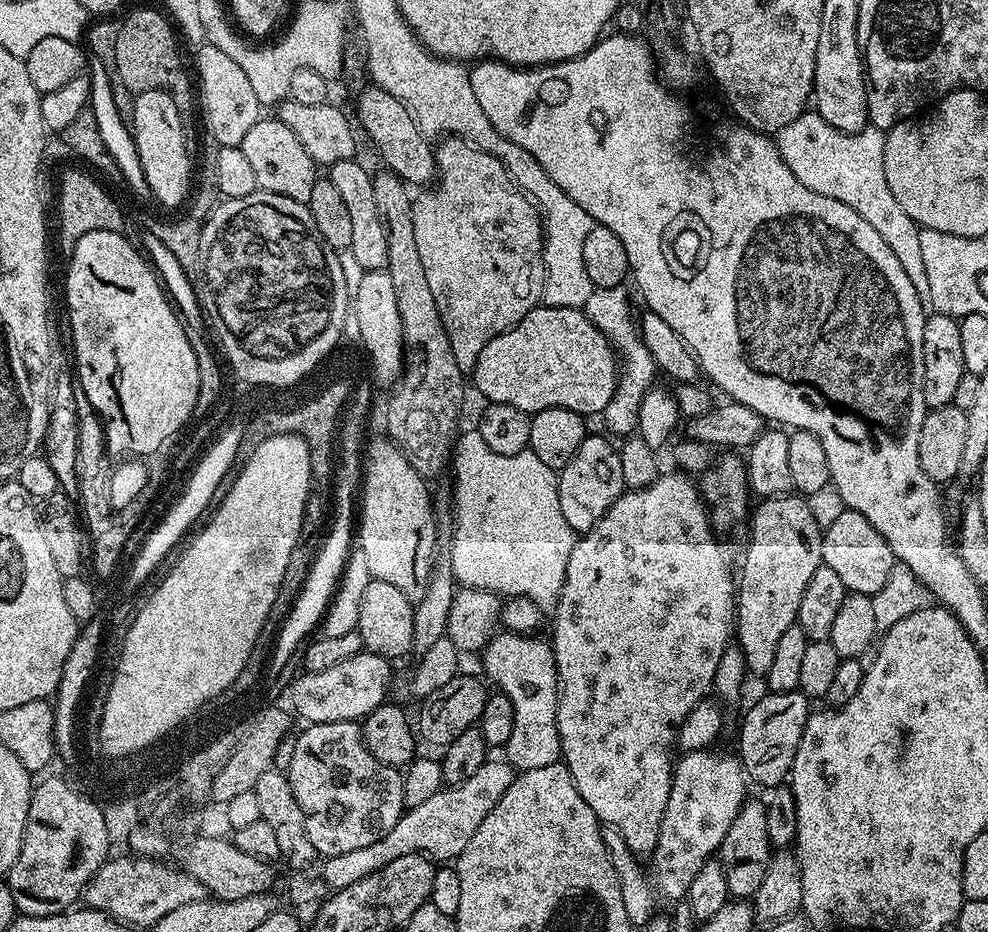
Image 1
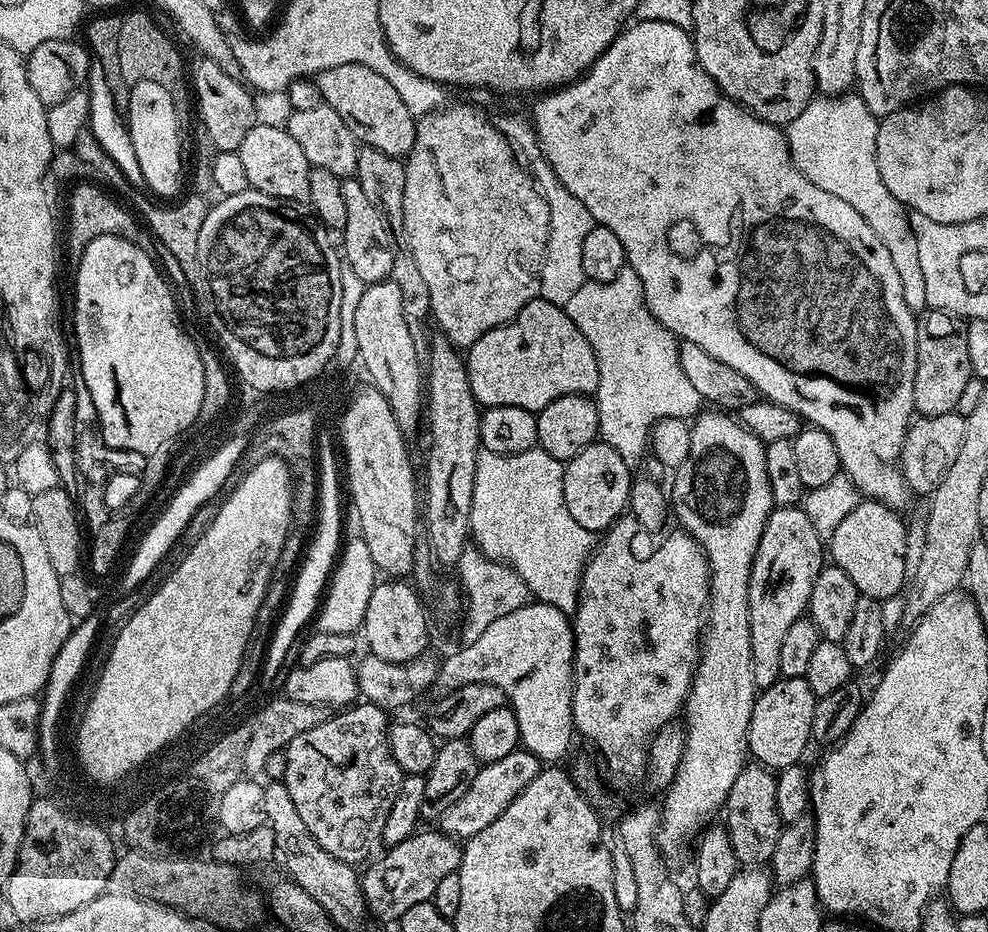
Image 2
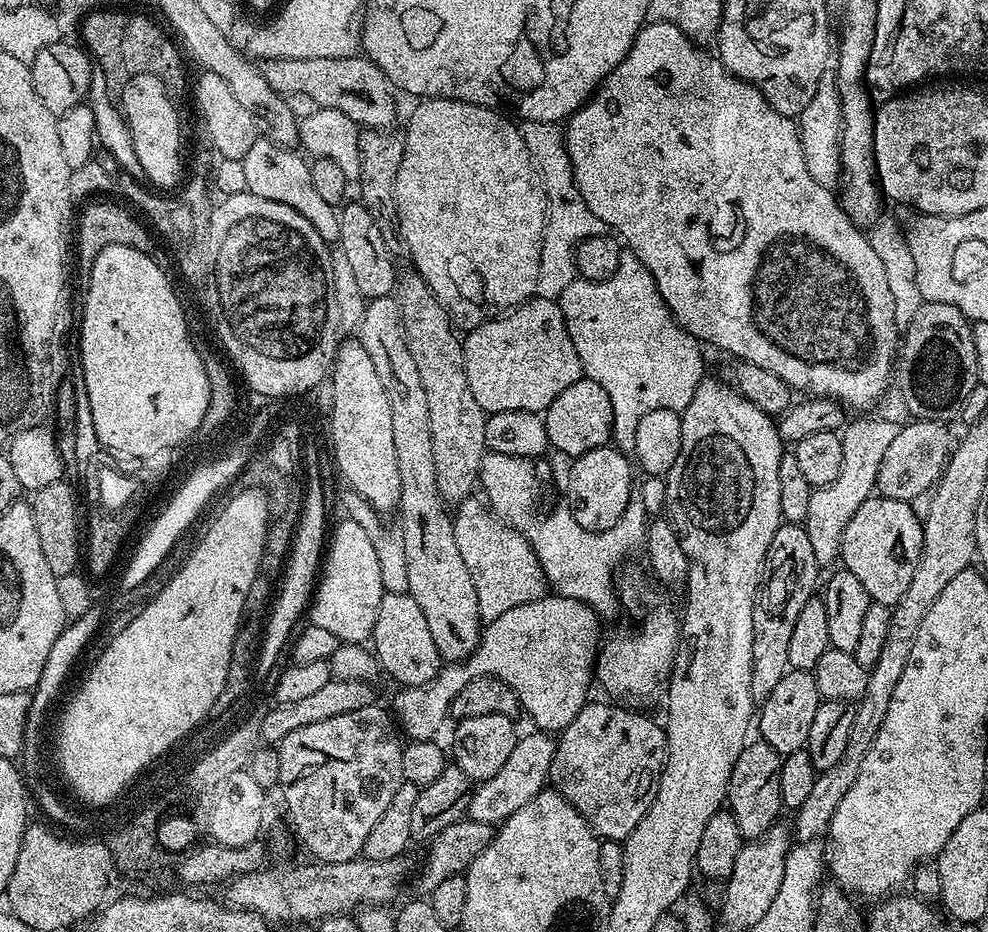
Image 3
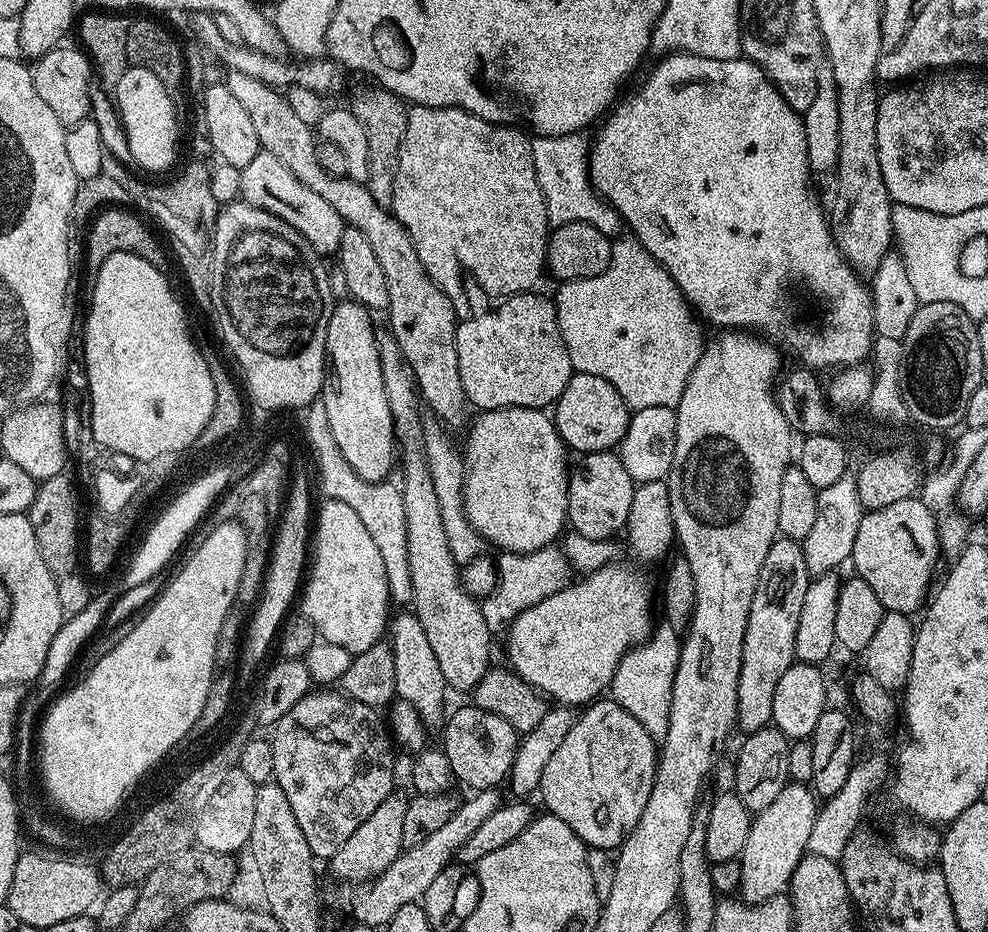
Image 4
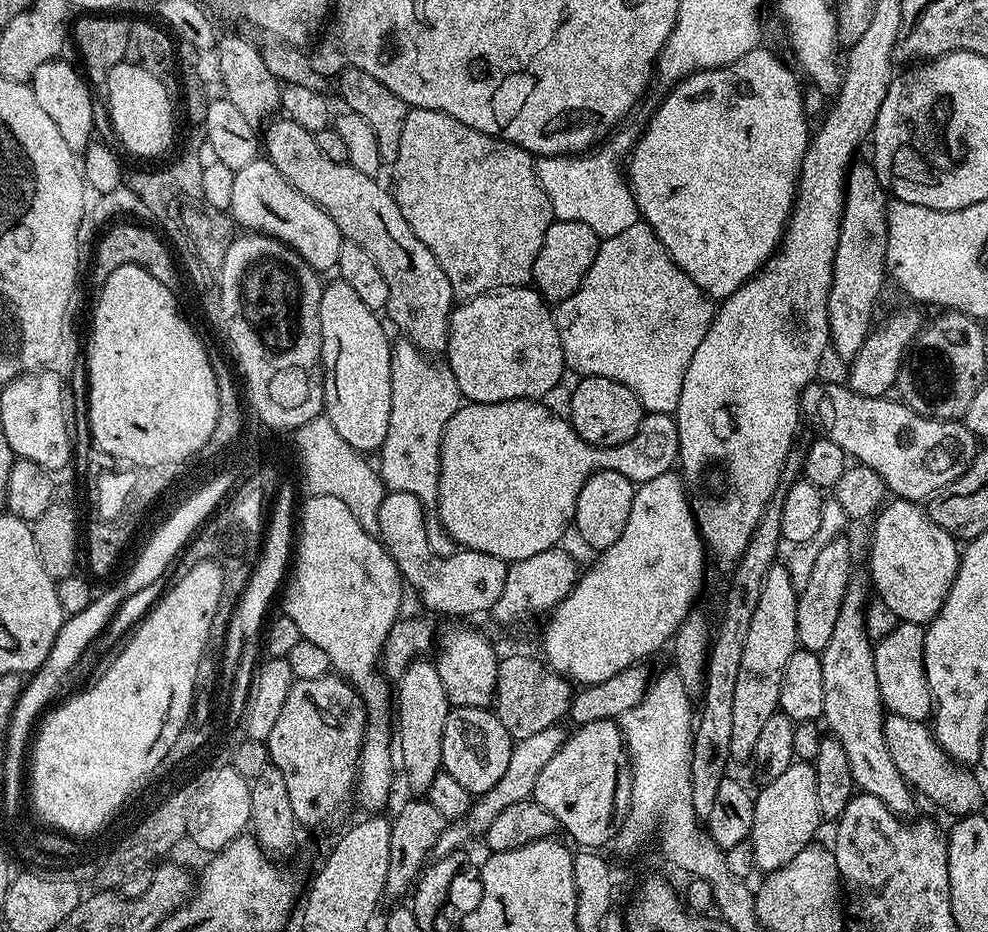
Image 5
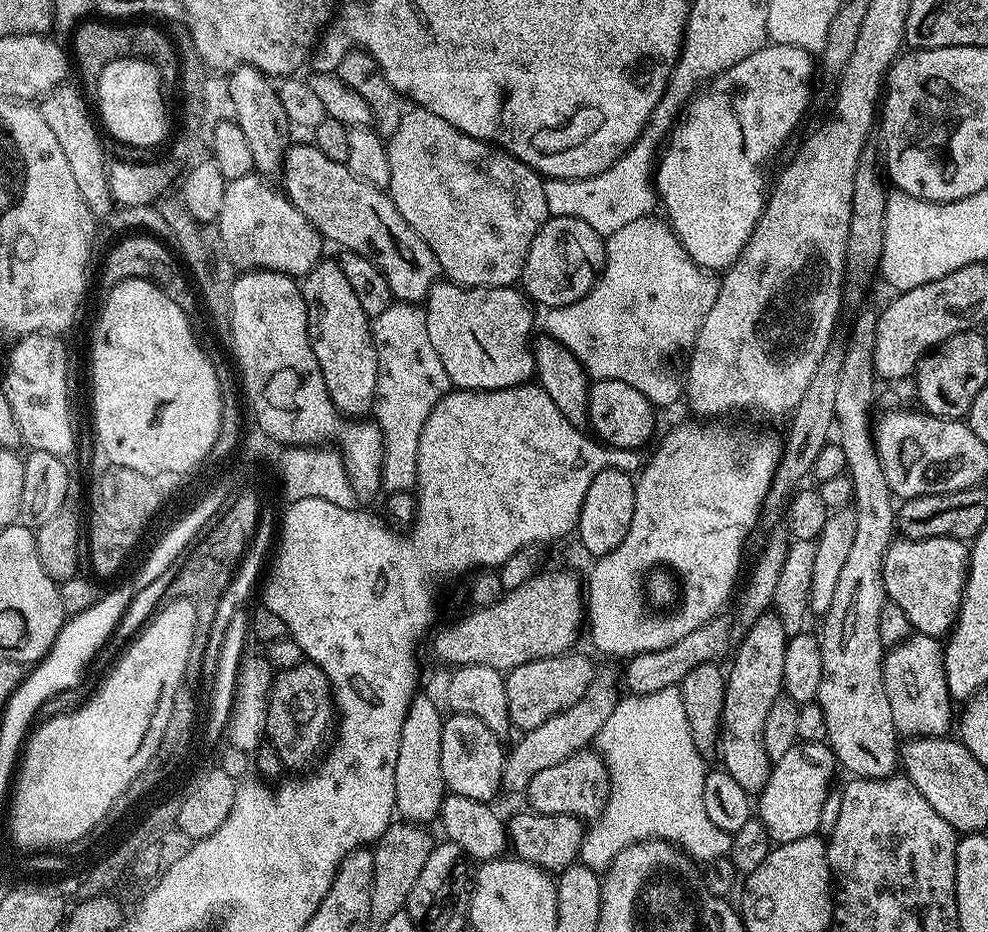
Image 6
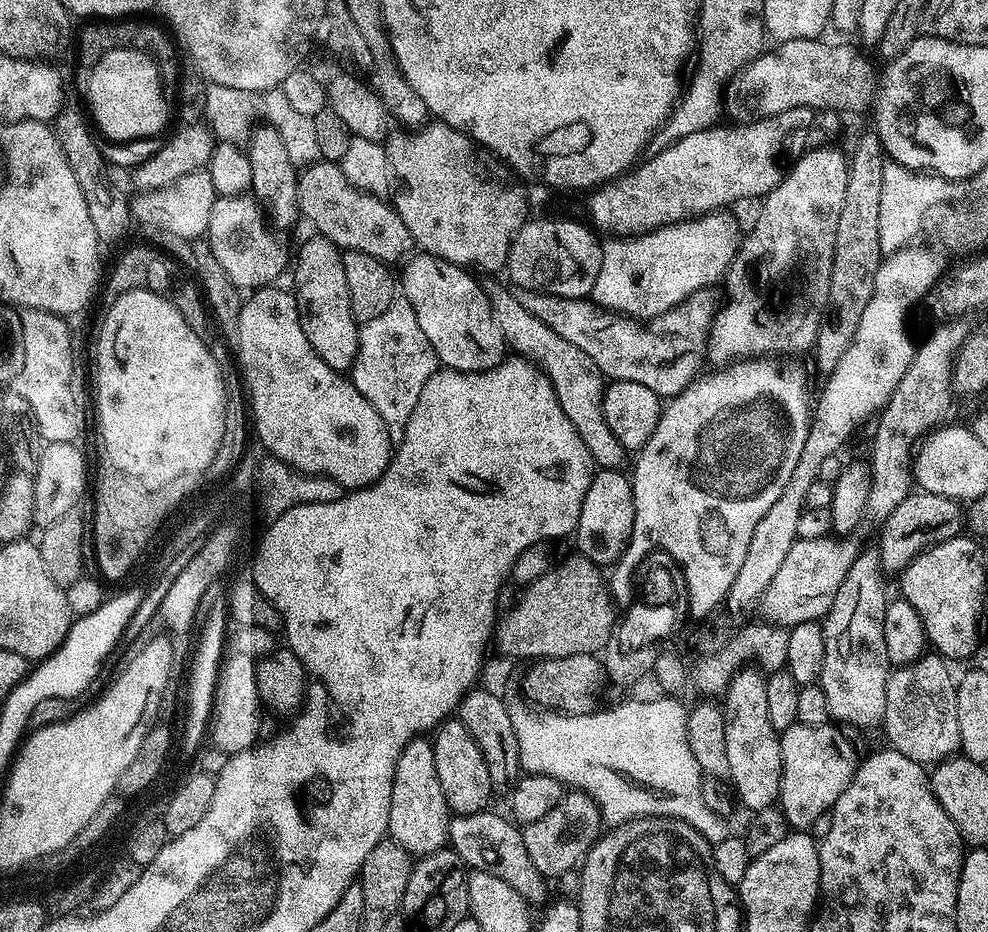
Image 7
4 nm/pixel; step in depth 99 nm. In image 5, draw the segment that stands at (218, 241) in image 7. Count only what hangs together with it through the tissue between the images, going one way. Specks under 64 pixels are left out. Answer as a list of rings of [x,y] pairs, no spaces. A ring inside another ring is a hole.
[[[258,158],[250,162],[250,166],[242,166],[234,178],[234,190],[230,197],[230,215],[241,229],[248,232],[259,232],[261,236],[272,236],[282,241],[287,248],[293,248],[315,272],[330,273],[338,262],[338,250],[342,250],[344,237],[338,226],[334,226],[334,218],[326,214],[306,194],[294,190],[282,174],[267,158]]]

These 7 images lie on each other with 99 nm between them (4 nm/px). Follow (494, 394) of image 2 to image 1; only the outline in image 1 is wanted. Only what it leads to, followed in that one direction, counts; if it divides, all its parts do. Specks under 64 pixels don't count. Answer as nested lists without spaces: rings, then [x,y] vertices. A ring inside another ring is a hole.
[[[538,306],[522,318],[510,330],[498,334],[486,342],[486,350],[478,354],[478,362],[470,373],[470,380],[485,396],[485,401],[506,406],[518,406],[518,410],[541,412],[547,408],[574,410],[585,418],[602,414],[614,398],[614,390],[620,379],[618,353],[612,343],[590,322],[590,318],[578,308],[550,308]]]

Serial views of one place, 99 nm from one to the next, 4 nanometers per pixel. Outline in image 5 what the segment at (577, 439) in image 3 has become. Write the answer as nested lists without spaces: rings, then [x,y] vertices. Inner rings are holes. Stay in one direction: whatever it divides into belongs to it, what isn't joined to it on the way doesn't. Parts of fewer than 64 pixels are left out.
[[[586,376],[575,382],[576,389],[572,392],[567,415],[570,417],[572,429],[593,448],[609,448],[622,442],[630,442],[630,438],[640,432],[640,424],[646,413],[634,390],[622,386],[622,382],[597,376]]]

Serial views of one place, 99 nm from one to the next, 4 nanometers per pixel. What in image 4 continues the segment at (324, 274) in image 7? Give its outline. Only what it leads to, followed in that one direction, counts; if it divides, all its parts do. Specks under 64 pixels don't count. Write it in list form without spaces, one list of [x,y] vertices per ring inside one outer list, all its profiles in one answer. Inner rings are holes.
[[[344,298],[341,304],[339,301],[333,307],[330,314],[330,326],[326,330],[326,350],[324,351],[326,371],[322,389],[322,403],[326,406],[326,418],[330,422],[331,433],[334,434],[334,439],[338,442],[338,449],[341,450],[342,456],[346,458],[346,462],[353,467],[358,477],[365,479],[368,483],[378,483],[380,481],[387,481],[392,476],[390,475],[392,472],[392,451],[397,451],[398,445],[396,442],[396,431],[392,425],[390,402],[386,402],[386,386],[382,386],[382,362],[378,358],[378,346],[376,345],[378,328],[372,325],[372,319],[374,319],[373,313],[369,309],[364,308],[358,301],[351,298]]]

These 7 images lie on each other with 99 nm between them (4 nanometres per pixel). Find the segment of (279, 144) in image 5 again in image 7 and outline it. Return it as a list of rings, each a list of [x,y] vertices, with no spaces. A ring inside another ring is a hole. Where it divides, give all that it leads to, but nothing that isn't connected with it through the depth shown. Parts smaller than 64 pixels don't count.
[[[317,160],[314,164],[301,167],[296,177],[298,182],[298,207],[300,216],[313,224],[315,231],[324,236],[330,243],[344,252],[361,252],[370,254],[370,258],[378,258],[383,264],[396,266],[396,263],[407,261],[413,255],[414,245],[410,230],[406,230],[406,222],[396,212],[395,207],[387,199],[372,196],[361,188],[356,188],[342,174],[339,163]]]

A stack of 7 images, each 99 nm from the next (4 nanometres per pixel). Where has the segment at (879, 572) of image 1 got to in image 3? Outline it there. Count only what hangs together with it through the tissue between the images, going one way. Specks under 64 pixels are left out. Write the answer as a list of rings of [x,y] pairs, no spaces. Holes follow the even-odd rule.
[[[873,494],[862,502],[846,526],[838,560],[843,571],[862,582],[873,602],[894,606],[906,594],[910,582],[914,582],[914,570],[918,570],[923,549],[924,525],[911,503]]]

